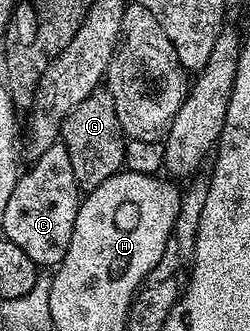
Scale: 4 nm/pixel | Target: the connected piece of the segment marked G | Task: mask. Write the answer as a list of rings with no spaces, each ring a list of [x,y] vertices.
[[[100,86],[75,107],[65,118],[61,142],[69,150],[69,162],[73,162],[73,174],[80,189],[90,190],[105,182],[111,175],[117,175],[124,167],[123,127],[117,118],[117,106],[113,106],[113,94]]]

